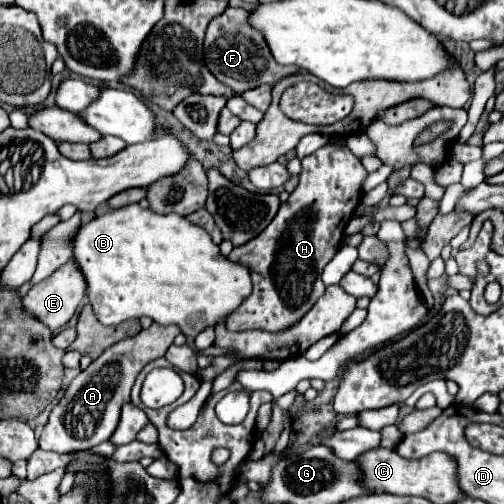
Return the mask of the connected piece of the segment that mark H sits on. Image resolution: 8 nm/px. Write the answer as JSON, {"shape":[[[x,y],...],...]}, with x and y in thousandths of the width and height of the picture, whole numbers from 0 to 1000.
{"shape":[[[663,278],[599,317],[595,365],[575,393],[556,405],[532,452],[492,484],[464,492],[452,508],[456,520],[488,524],[504,563],[500,583],[444,631],[452,655],[563,659],[603,631],[647,579],[635,552],[639,532],[675,492],[683,452],[718,393],[714,369],[726,345],[718,321],[698,310],[690,294],[667,290]]]}

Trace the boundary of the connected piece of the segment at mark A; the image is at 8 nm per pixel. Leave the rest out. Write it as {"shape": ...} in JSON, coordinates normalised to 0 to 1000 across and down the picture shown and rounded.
{"shape":[[[306,639],[298,651],[282,655],[278,663],[250,671],[246,679],[234,679],[230,687],[206,694],[198,710],[190,710],[171,734],[163,734],[139,758],[127,786],[99,817],[95,841],[87,845],[79,865],[79,889],[99,897],[151,897],[151,893],[175,893],[179,885],[214,873],[234,845],[242,802],[258,798],[258,770],[270,746],[294,718],[325,706],[333,687],[345,679],[353,663],[357,651],[349,643],[313,647]]]}

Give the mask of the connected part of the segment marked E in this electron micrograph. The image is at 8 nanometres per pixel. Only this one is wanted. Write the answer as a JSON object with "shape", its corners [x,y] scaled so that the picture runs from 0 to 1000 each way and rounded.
{"shape":[[[139,516],[139,520],[131,520],[123,532],[115,532],[115,540],[107,540],[103,552],[95,552],[95,556],[63,567],[63,571],[56,575],[56,583],[44,591],[44,607],[48,607],[48,615],[52,615],[60,627],[67,627],[71,635],[79,635],[79,639],[83,639],[87,647],[95,647],[103,659],[115,659],[115,655],[123,655],[123,651],[135,643],[135,635],[147,627],[147,619],[151,619],[155,603],[163,599],[167,583],[171,583],[167,548],[151,536],[147,520]]]}

